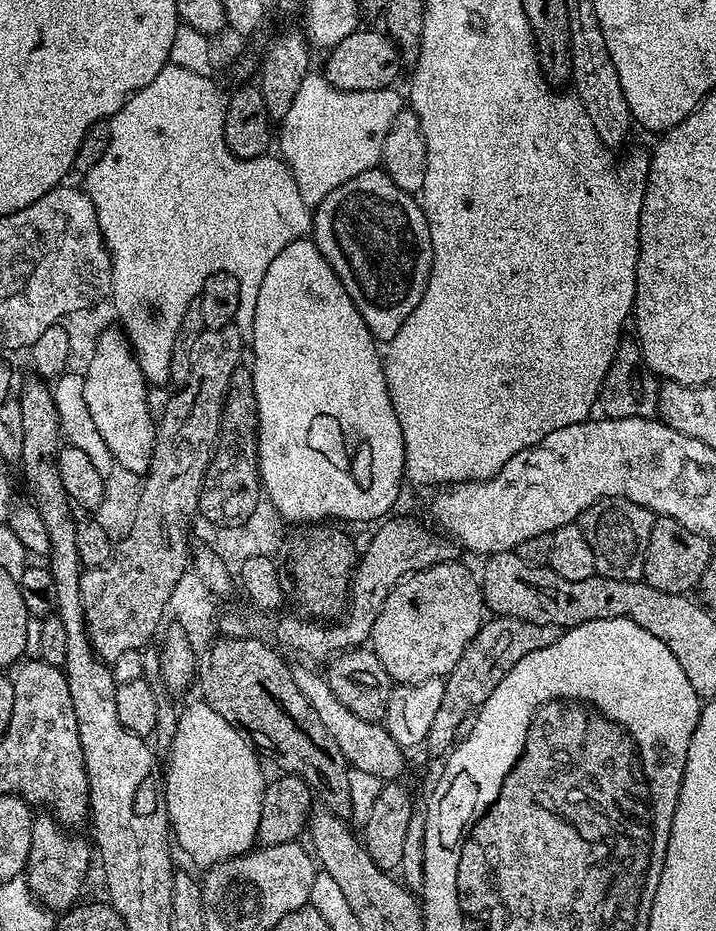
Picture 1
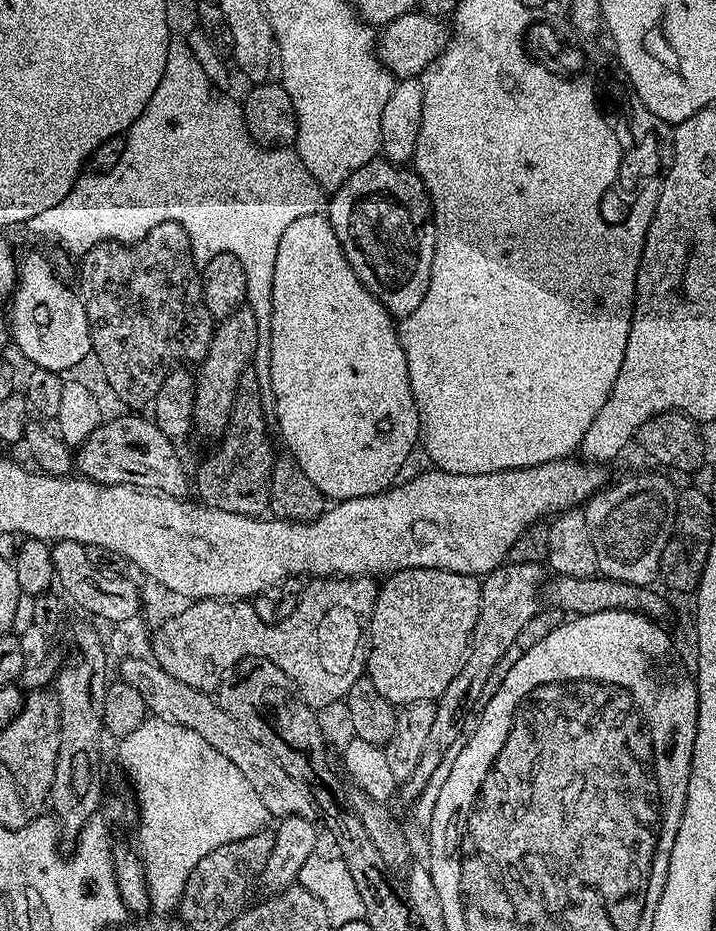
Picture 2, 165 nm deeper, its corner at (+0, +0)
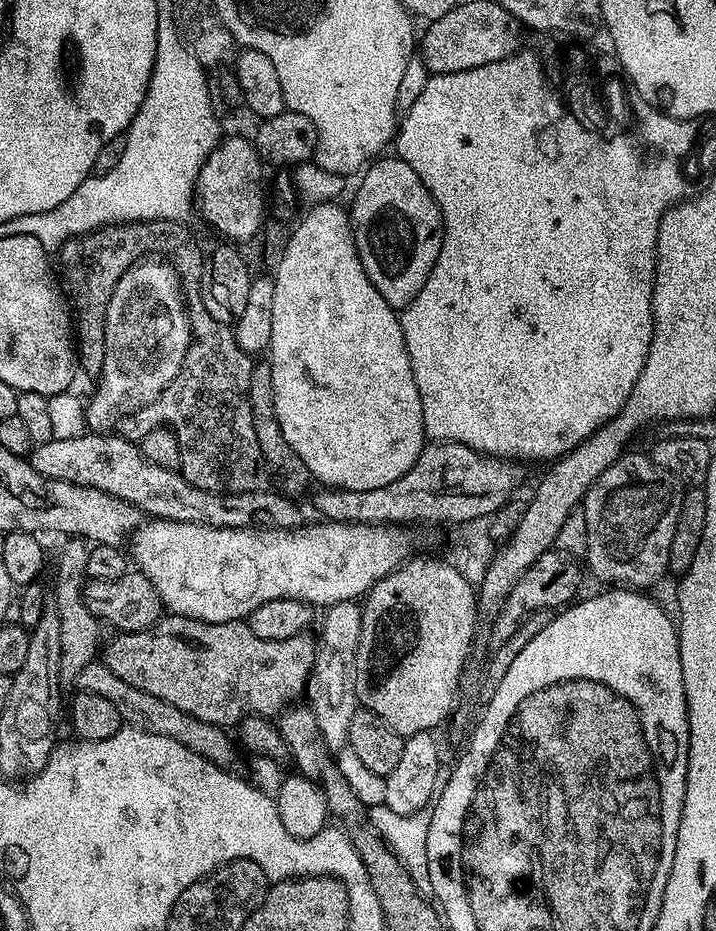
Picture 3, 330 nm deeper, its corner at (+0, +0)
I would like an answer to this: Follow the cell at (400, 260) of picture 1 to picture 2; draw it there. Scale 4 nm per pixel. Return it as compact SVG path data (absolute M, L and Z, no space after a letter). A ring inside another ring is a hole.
M377 158L354 170L340 188L331 193L326 204L326 215L338 242L362 286L382 302L382 306L394 318L403 318L418 310L418 302L428 289L430 266L434 262L436 249L436 226L432 222L432 202L428 191L415 171L407 167L389 164L383 158Z

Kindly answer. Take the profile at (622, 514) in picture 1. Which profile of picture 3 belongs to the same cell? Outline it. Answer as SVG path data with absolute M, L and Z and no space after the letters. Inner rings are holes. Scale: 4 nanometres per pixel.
M625 454L615 460L595 480L582 501L588 535L586 557L593 574L600 580L609 580L609 585L631 586L636 590L647 589L647 584L666 576L670 562L670 542L674 542L674 526L678 526L678 510L682 510L683 497L681 481L654 463L651 455Z

